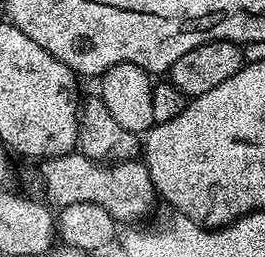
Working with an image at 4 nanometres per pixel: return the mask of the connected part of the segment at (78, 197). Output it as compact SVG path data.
M76 150L64 156L53 156L42 161L39 168L39 180L43 183L46 203L56 209L73 206L73 202L93 202L93 206L101 206L123 226L131 226L136 222L143 222L151 212L151 207L157 204L157 193L151 175L147 173L147 165L142 159L121 160L118 162L100 162L85 158L83 153Z

